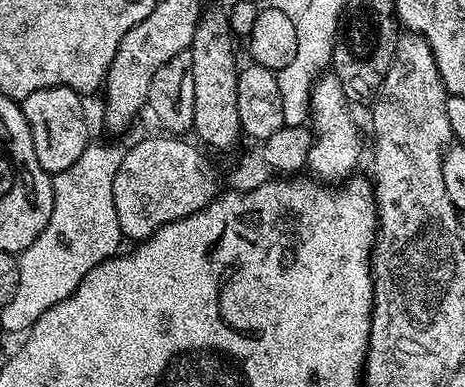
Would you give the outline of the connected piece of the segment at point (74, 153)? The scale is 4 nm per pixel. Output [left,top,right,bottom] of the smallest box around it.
[20,88,90,174]

